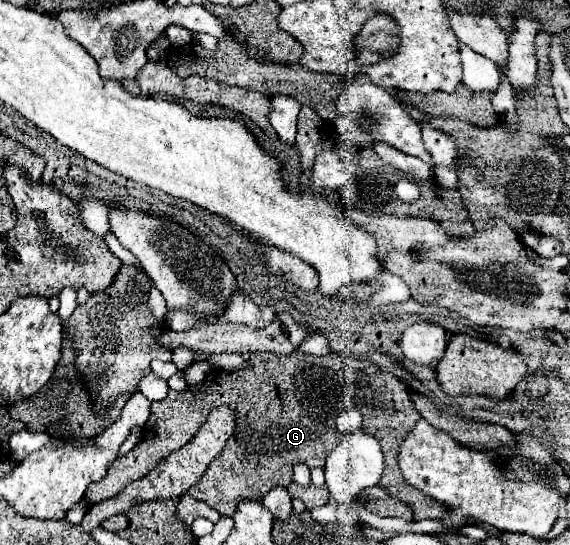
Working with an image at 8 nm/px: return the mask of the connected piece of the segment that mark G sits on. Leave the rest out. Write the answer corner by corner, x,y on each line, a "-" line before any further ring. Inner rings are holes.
254,352
248,360
252,362
252,368
212,368
200,384
188,386
184,392
168,392
164,400
154,402
152,416
142,428
142,442
126,456
118,456
106,476
88,486
84,500
96,504
120,494
130,482
146,476
158,460
166,458
166,452
174,452
184,446
176,444
174,436
190,440
190,436
196,436
198,428
204,424
210,410
230,406
238,412
236,430
226,442
222,454
210,462
202,480
190,488
188,494
208,502
222,516
234,516
240,500
262,500
274,486
288,488
292,482
292,468
296,464
306,464
310,470
324,468
326,456
344,436
336,426
338,412
358,410
364,418
362,430
378,438
384,452
380,486
404,502
414,512
416,520
442,518
448,514
448,506
406,484
398,468
396,456
400,444
422,416
412,404
412,394
394,374
378,370
370,360
358,356
348,358
334,352
326,356
310,356
304,352
288,356

